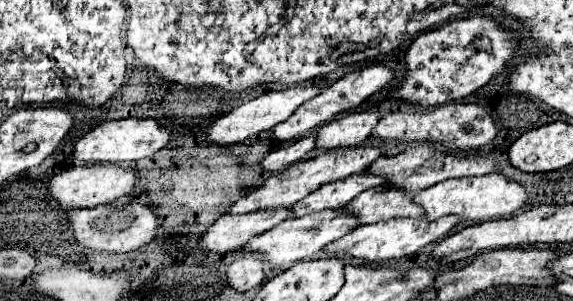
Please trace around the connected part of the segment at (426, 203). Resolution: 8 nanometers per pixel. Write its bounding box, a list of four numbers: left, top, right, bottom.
[415,173,527,223]

